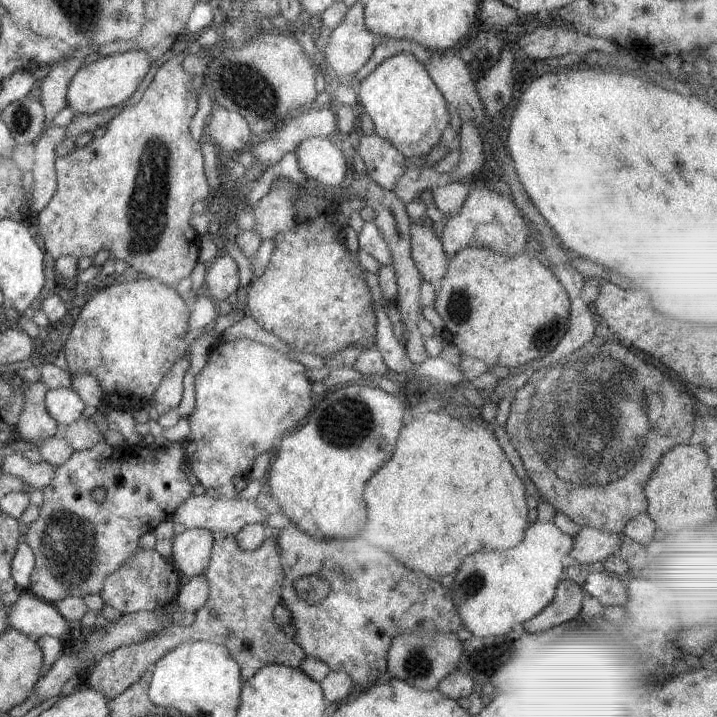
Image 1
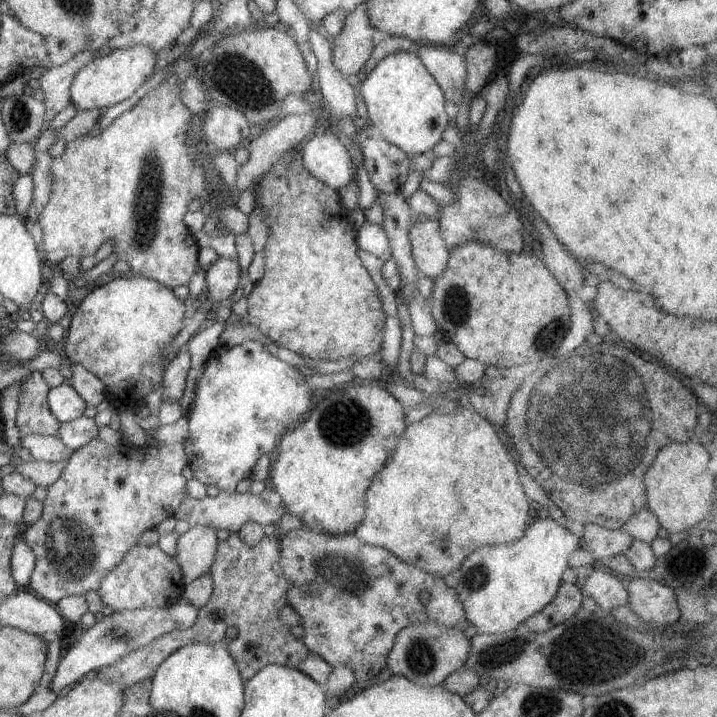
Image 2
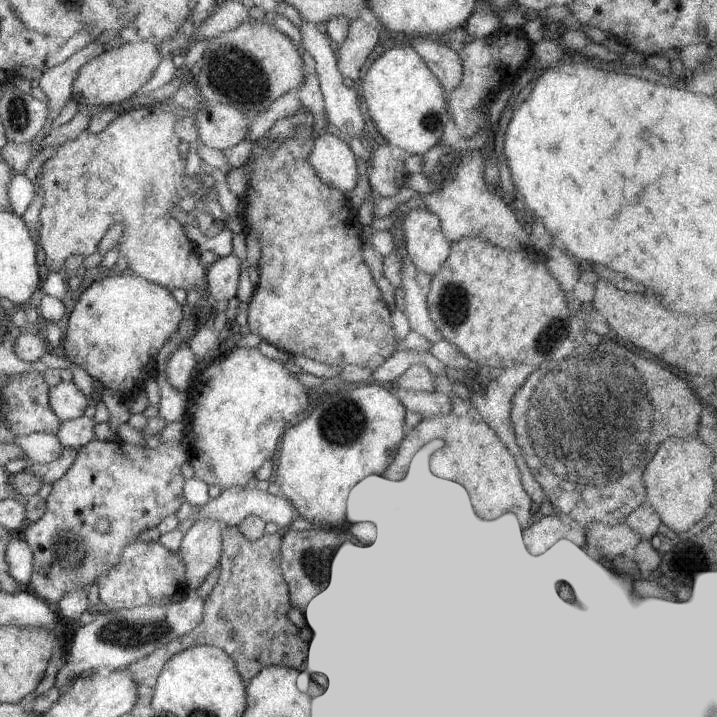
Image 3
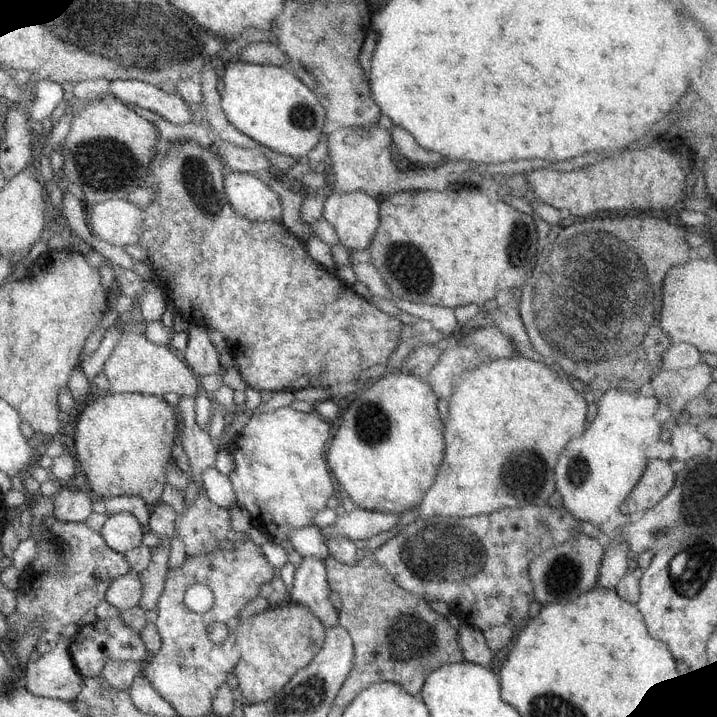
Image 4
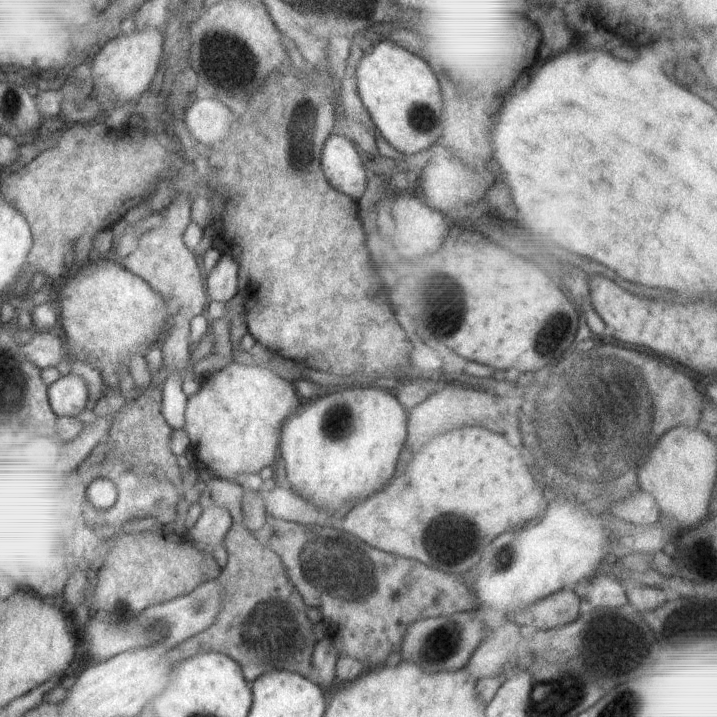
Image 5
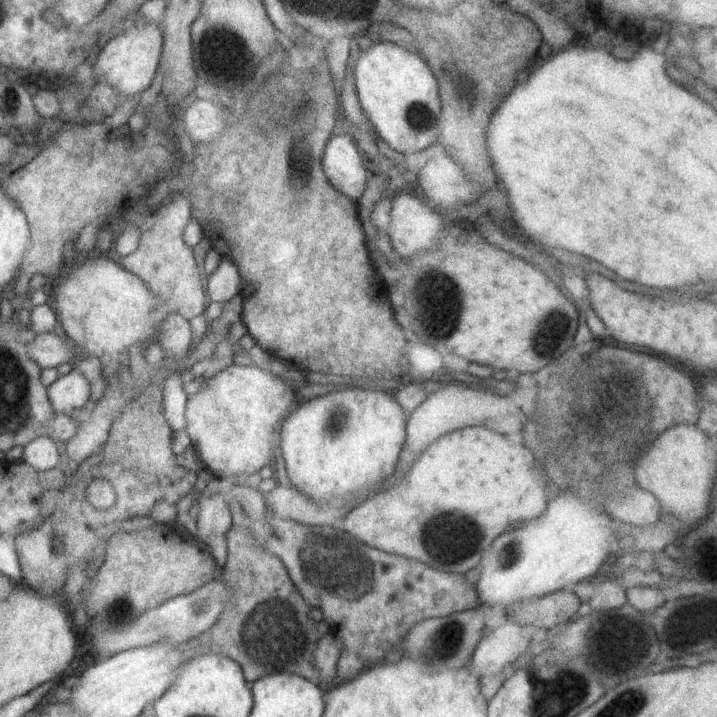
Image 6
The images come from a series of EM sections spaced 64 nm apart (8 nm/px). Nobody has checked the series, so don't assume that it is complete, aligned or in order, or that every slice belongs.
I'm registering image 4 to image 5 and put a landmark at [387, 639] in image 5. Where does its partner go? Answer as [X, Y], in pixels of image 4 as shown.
[518, 591]

